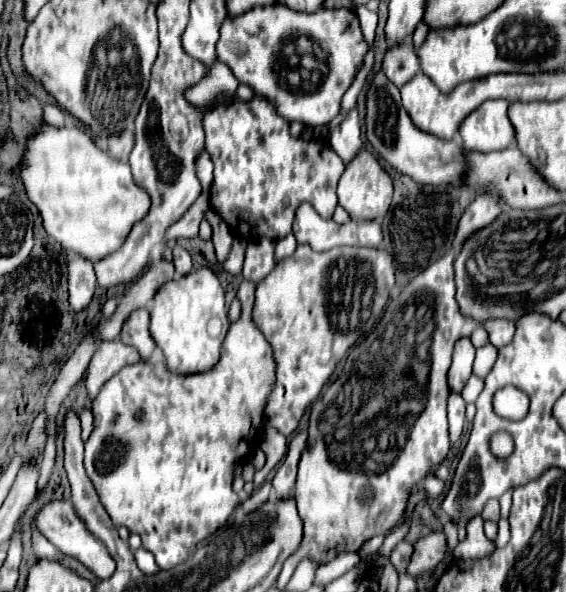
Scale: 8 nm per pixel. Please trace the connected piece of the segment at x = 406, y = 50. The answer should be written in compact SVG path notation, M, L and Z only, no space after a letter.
M406 40L398 46L388 46L388 52L382 62L382 72L386 78L402 88L408 80L412 80L420 70L420 60L412 48L412 40Z

